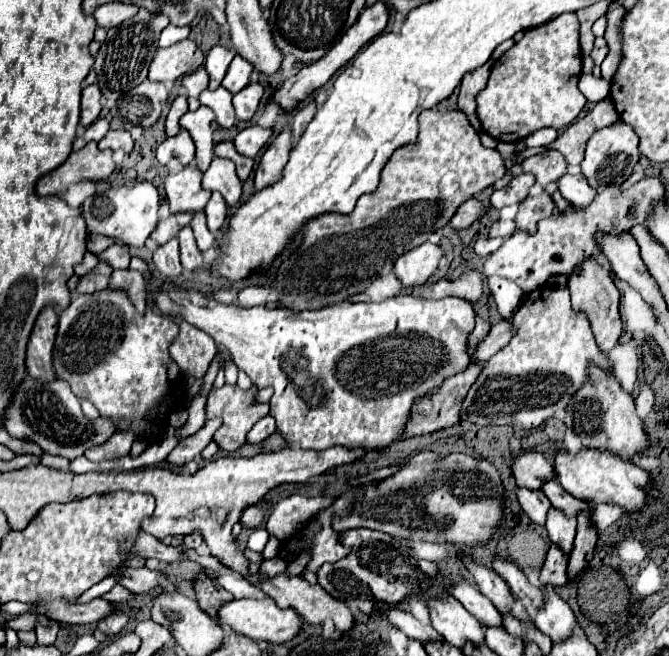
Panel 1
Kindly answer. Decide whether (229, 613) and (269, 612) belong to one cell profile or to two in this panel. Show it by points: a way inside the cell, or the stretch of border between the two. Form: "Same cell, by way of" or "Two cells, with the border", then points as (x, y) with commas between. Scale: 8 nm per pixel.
Same cell, by way of (249, 613)

